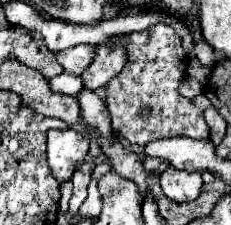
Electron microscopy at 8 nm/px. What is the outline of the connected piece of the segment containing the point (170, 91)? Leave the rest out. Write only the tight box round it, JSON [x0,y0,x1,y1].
[105,24,209,147]

